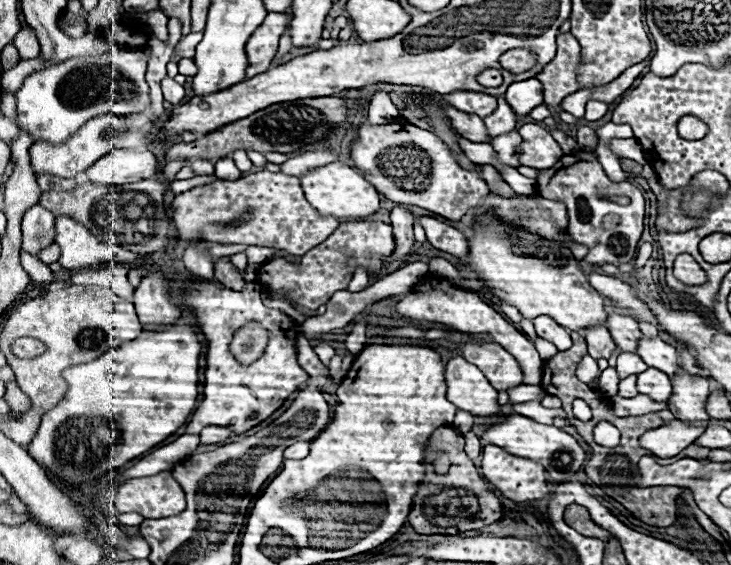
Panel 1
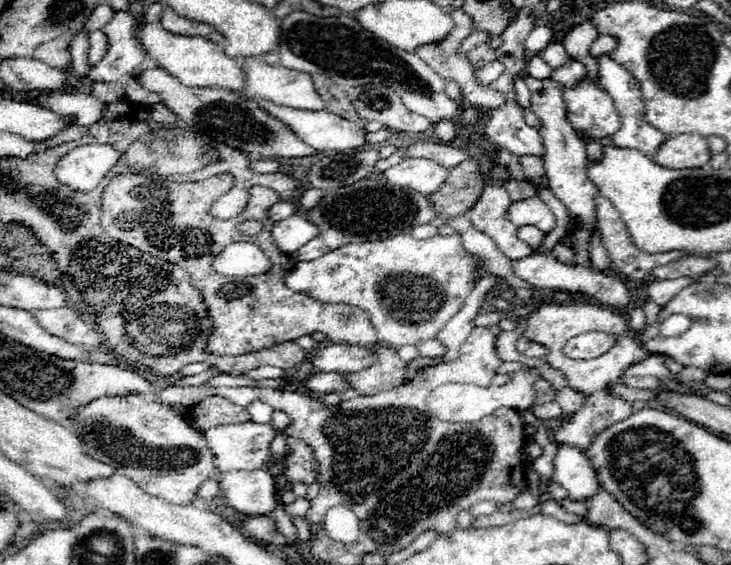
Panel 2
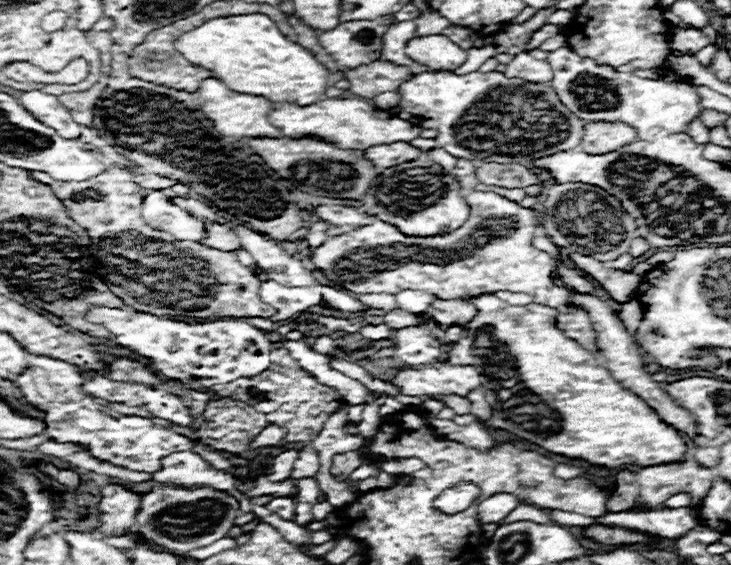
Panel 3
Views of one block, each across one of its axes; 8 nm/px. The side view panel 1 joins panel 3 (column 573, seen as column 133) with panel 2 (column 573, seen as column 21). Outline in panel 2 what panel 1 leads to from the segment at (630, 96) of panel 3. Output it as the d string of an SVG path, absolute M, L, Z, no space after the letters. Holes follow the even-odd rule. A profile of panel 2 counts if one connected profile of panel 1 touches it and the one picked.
M590 80L576 88L562 88L562 96L568 122L574 130L588 132L594 138L590 142L598 142L602 136L614 134L620 128L620 116L616 114L612 98Z

